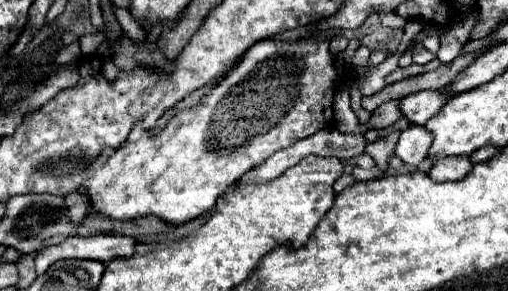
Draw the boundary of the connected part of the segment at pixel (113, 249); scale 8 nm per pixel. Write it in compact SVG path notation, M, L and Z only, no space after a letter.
M96 235L96 237L68 237L64 243L44 247L36 253L36 273L42 275L52 263L60 259L96 259L108 263L114 257L128 257L134 251L134 239L120 235Z

